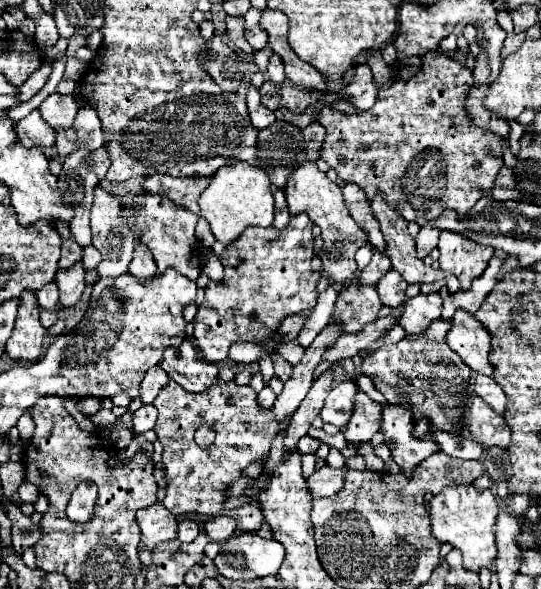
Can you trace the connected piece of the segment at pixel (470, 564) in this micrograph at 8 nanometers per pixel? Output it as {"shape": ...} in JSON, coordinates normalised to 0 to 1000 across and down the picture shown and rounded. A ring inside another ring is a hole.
{"shape":[[[828,823],[810,844],[795,847],[799,908],[813,922],[832,922],[858,942],[858,966],[884,973],[887,963],[906,963],[917,946],[913,881],[921,874],[921,851],[906,830],[884,834],[876,823]]]}

